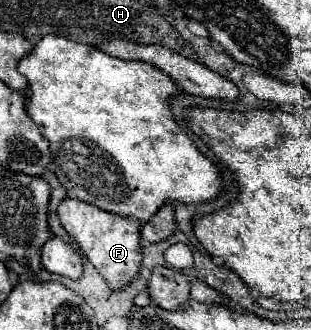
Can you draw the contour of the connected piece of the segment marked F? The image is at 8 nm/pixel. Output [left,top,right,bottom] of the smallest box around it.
[57,199,141,289]

